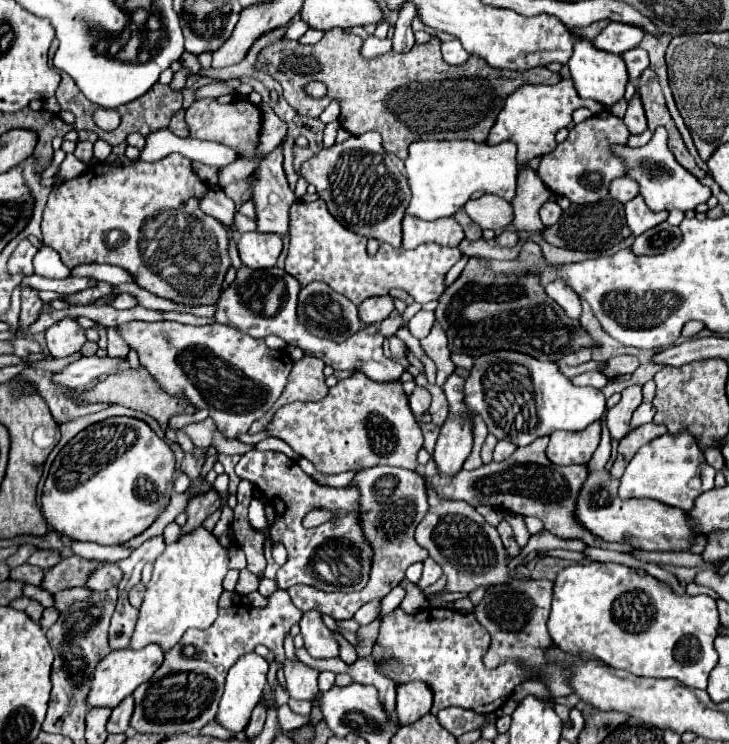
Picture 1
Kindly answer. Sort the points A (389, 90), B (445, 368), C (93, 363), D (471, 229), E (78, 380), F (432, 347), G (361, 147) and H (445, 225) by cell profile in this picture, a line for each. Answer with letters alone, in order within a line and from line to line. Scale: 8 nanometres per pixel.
A
B F
C E
D
G
H

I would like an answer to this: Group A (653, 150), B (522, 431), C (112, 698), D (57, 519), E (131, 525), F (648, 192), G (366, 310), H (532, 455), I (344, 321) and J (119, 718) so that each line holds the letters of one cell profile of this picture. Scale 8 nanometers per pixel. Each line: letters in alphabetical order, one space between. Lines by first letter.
A F
B
C
D E
G
H
I
J

